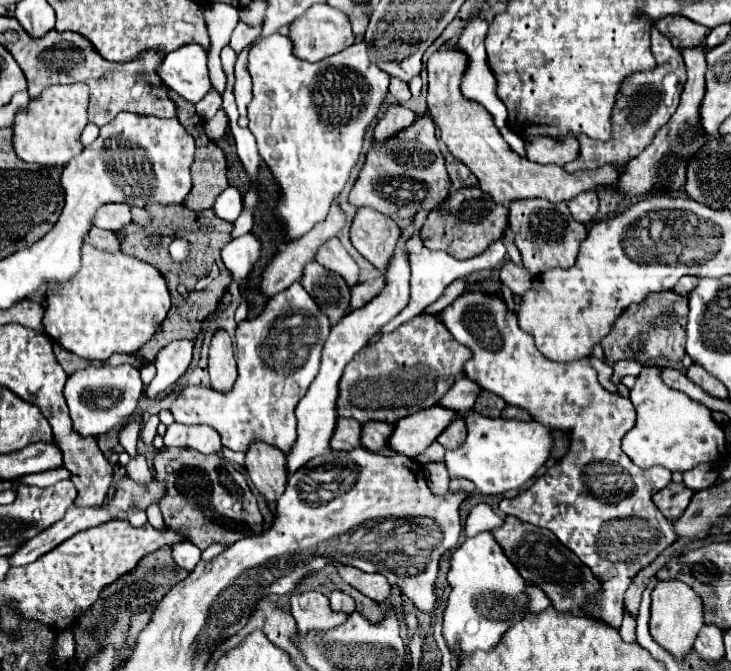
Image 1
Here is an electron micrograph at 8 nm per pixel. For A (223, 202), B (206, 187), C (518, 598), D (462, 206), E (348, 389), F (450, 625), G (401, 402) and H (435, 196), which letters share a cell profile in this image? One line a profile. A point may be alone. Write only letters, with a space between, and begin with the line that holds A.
A
B
C F
D
E G
H

